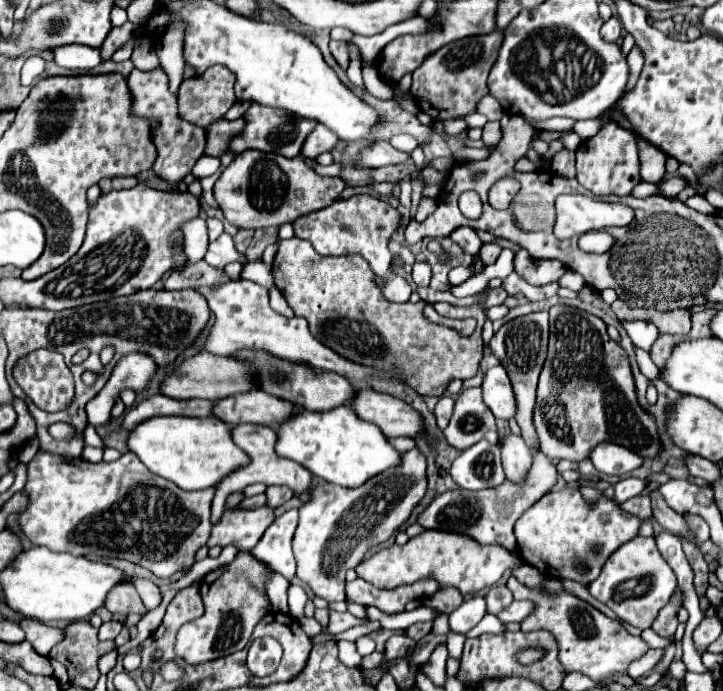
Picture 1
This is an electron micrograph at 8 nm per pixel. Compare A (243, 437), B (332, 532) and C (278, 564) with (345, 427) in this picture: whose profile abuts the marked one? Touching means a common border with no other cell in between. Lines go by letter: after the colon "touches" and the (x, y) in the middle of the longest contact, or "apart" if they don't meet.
A: touches (289, 457)
B: touches (366, 481)
C: apart

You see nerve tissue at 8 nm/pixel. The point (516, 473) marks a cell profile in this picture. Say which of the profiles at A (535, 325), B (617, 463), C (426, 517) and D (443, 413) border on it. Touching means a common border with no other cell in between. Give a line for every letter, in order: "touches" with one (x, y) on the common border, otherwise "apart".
A: touches (526, 445)
B: apart
C: touches (526, 477)
D: apart

